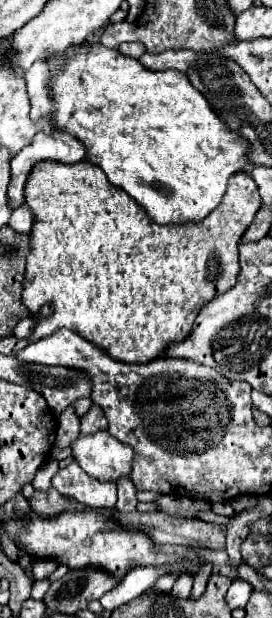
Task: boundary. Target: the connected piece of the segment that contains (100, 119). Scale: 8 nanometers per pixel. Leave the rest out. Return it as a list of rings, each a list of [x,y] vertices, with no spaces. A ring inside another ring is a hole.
[[[85,44],[83,48],[71,48],[71,52],[67,52],[63,56],[53,56],[47,62],[35,62],[31,70],[23,72],[23,76],[27,80],[27,92],[29,92],[29,98],[31,98],[31,118],[33,120],[39,120],[43,116],[51,118],[55,128],[65,130],[65,132],[73,134],[75,138],[79,138],[87,146],[87,160],[93,162],[93,164],[99,164],[105,170],[105,174],[109,176],[111,184],[115,184],[115,186],[123,188],[125,192],[129,192],[129,196],[157,224],[187,224],[187,222],[205,220],[205,216],[209,216],[213,212],[213,208],[221,202],[221,198],[223,198],[223,194],[227,190],[227,180],[237,172],[251,174],[251,170],[253,170],[253,164],[247,160],[247,152],[251,150],[251,144],[247,144],[249,140],[239,136],[237,132],[231,132],[231,128],[227,128],[227,124],[209,106],[207,98],[189,82],[187,74],[183,74],[183,72],[177,72],[177,70],[151,72],[151,70],[143,68],[135,58],[121,56],[117,50],[105,48],[101,44],[93,44],[93,48],[89,48]]]

